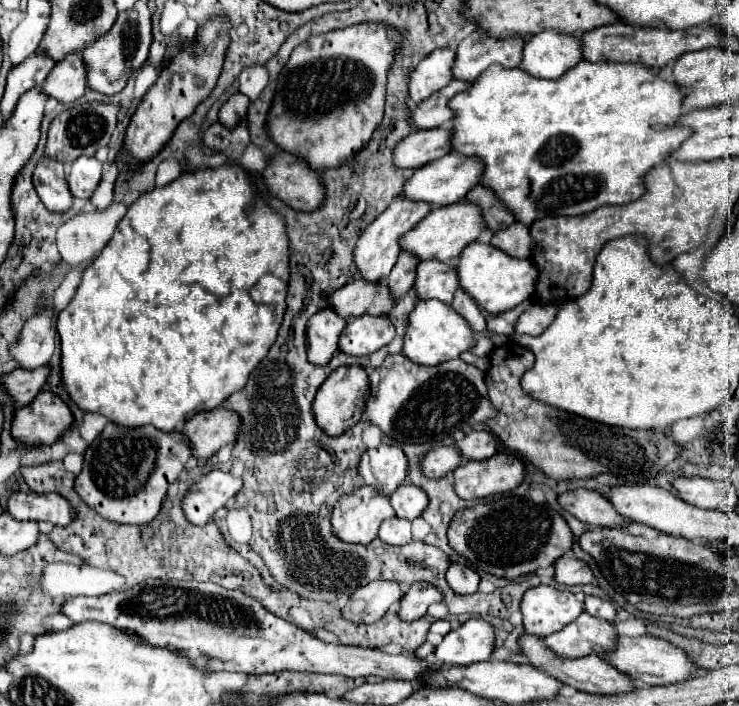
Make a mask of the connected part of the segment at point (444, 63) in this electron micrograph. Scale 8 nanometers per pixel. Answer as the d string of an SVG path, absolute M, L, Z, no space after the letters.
M438 48L430 52L412 72L408 82L408 94L418 104L428 98L432 92L444 88L450 80L450 66L454 62L454 52L448 48Z

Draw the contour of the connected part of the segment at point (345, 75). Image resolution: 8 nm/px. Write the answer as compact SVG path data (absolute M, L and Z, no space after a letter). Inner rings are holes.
M382 24L348 26L344 30L312 36L306 40L306 44L300 44L292 52L286 68L280 72L266 120L266 132L278 148L300 156L310 166L310 170L322 172L340 168L368 144L384 114L386 72L396 52L396 44L388 42L386 30L388 28Z

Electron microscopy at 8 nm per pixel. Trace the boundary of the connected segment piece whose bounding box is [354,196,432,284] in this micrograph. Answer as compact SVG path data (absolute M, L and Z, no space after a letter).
M402 196L394 198L394 202L372 224L368 224L368 228L362 230L358 236L358 242L354 246L354 264L356 264L358 278L362 278L366 282L374 282L374 284L388 278L388 274L390 274L392 266L396 264L398 254L400 254L398 238L404 232L412 230L430 210L432 210L432 206L426 202L410 202Z

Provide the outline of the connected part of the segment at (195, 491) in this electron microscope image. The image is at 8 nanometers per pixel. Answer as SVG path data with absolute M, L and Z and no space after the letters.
M212 470L190 486L182 498L182 512L190 524L204 526L212 516L226 506L226 502L242 488L242 480L232 474Z

